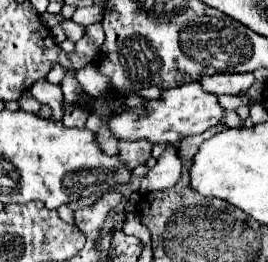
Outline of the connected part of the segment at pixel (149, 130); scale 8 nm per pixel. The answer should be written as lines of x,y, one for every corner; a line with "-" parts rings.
190,82
184,86
176,86
170,90
162,90
158,100
148,100
142,108
130,108
122,116
114,116
108,126
116,138
122,140
140,140
146,138
152,144
170,142
176,144
180,138
202,134
204,130
216,126
224,116
224,108
218,102
216,94
208,94
198,82

